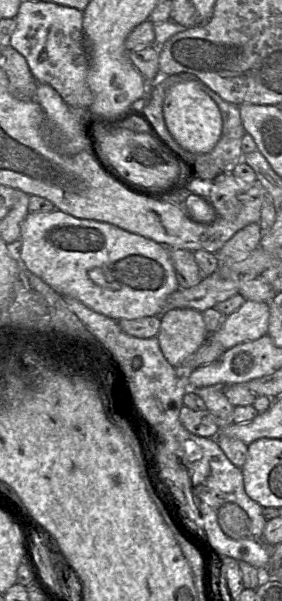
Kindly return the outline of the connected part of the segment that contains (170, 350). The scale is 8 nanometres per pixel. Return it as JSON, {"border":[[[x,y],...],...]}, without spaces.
{"border":[[[190,308],[172,309],[161,316],[157,339],[170,365],[180,366],[210,335],[202,313]]]}

